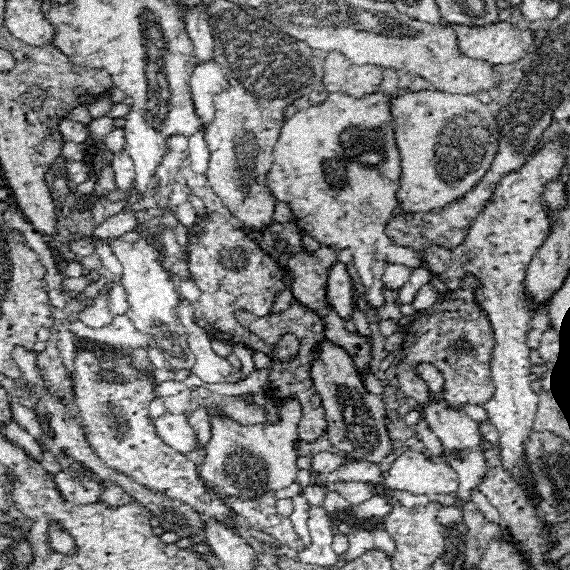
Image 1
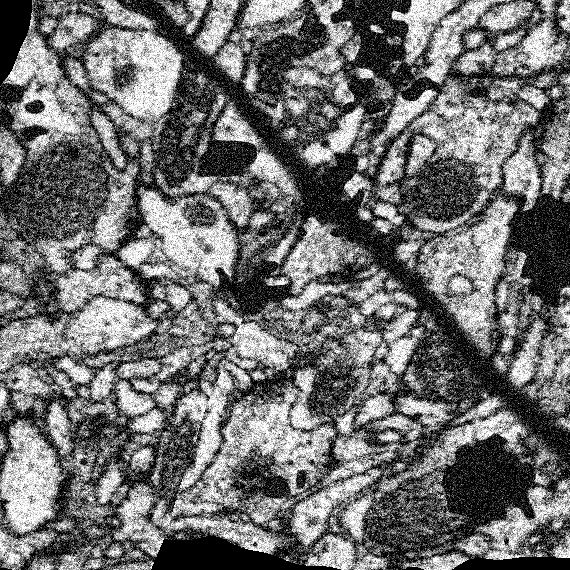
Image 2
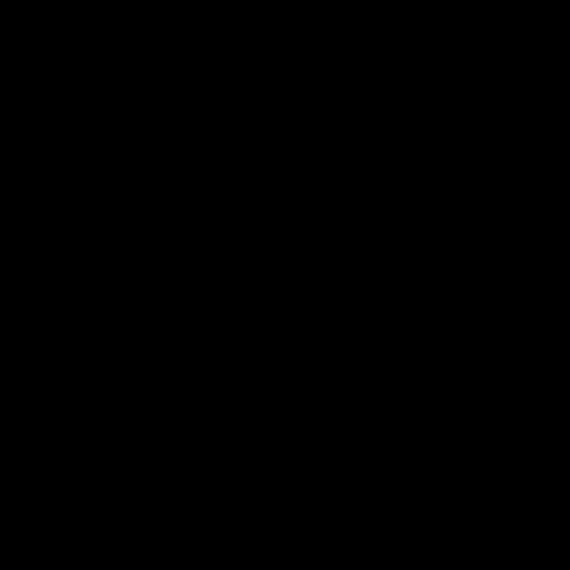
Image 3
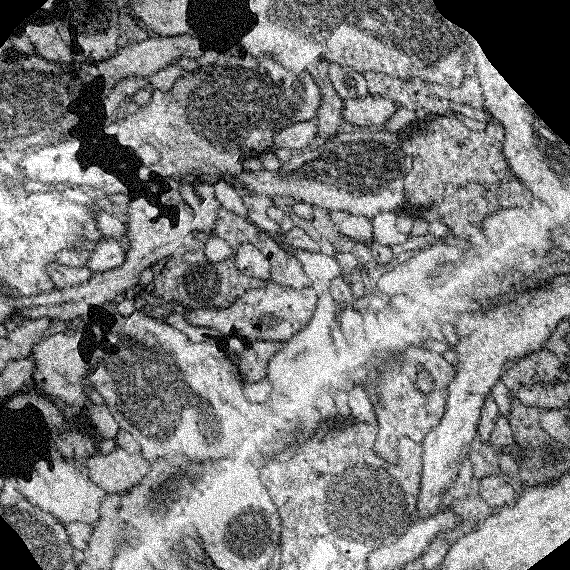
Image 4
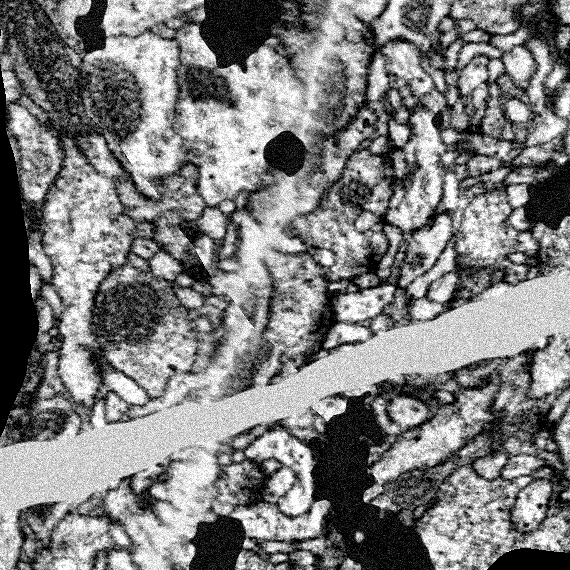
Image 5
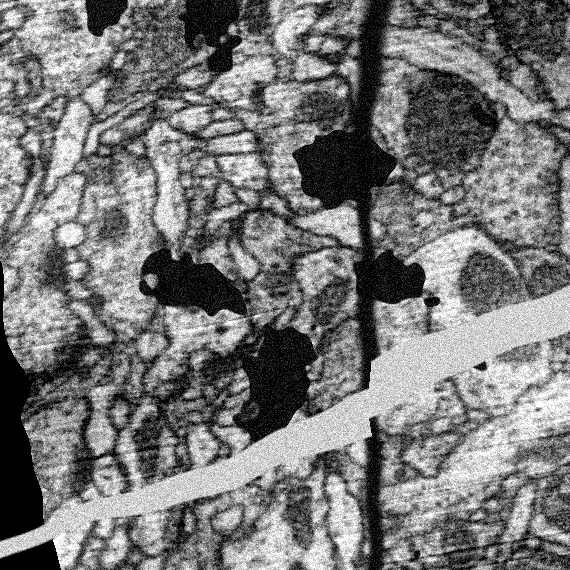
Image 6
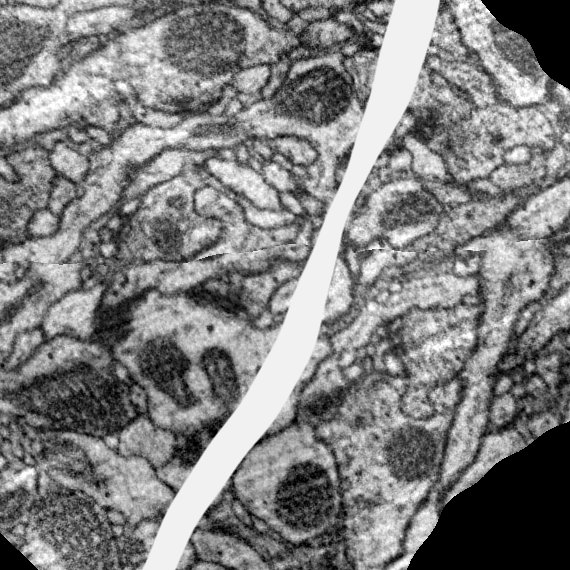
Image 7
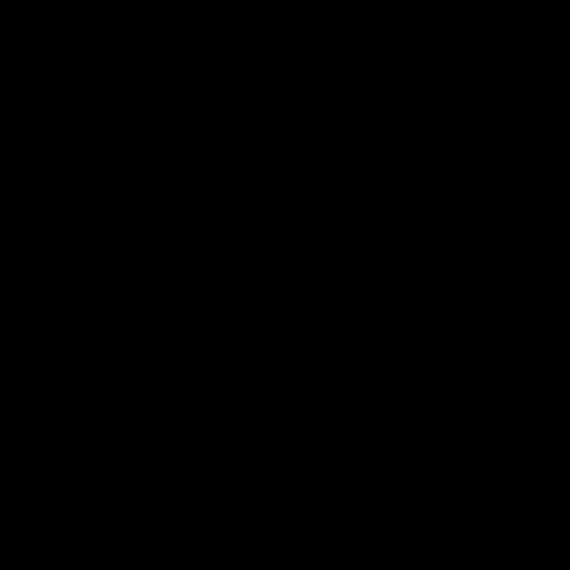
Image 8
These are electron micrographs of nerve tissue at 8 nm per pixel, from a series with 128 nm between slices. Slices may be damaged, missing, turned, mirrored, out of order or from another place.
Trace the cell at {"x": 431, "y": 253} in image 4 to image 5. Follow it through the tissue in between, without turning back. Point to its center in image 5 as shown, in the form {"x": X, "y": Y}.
{"x": 247, "y": 377}

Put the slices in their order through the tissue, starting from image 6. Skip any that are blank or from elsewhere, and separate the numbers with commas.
6, 5, 1, 7, 4, 2

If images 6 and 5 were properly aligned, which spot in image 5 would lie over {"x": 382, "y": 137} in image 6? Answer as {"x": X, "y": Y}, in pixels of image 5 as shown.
{"x": 189, "y": 327}

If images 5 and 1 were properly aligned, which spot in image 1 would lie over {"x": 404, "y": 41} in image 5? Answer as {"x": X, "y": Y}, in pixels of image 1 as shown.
{"x": 173, "y": 121}

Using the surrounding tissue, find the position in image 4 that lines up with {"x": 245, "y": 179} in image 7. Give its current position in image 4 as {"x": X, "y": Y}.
{"x": 287, "y": 235}

